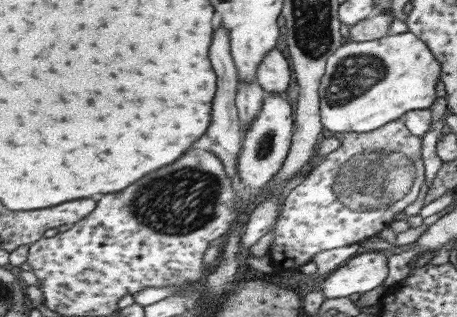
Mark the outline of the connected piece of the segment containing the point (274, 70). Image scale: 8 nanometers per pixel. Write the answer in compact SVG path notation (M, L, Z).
M271 50L258 67L258 82L269 93L283 94L293 81L291 65L281 51Z

